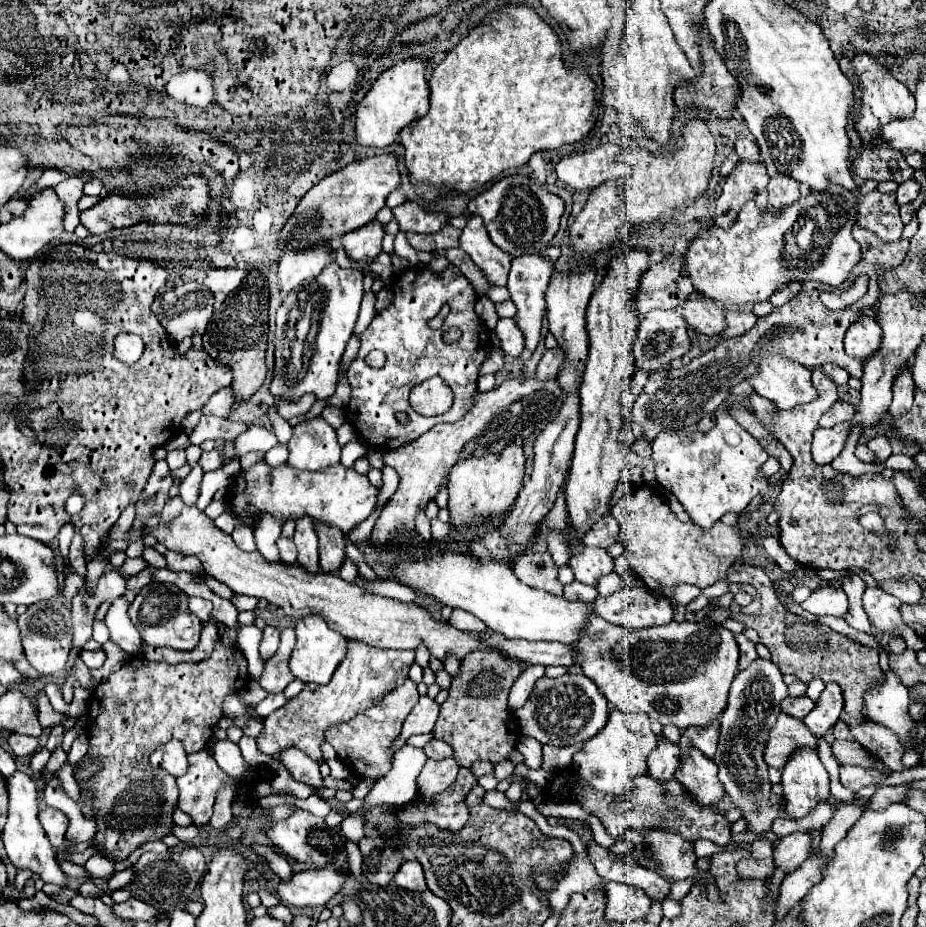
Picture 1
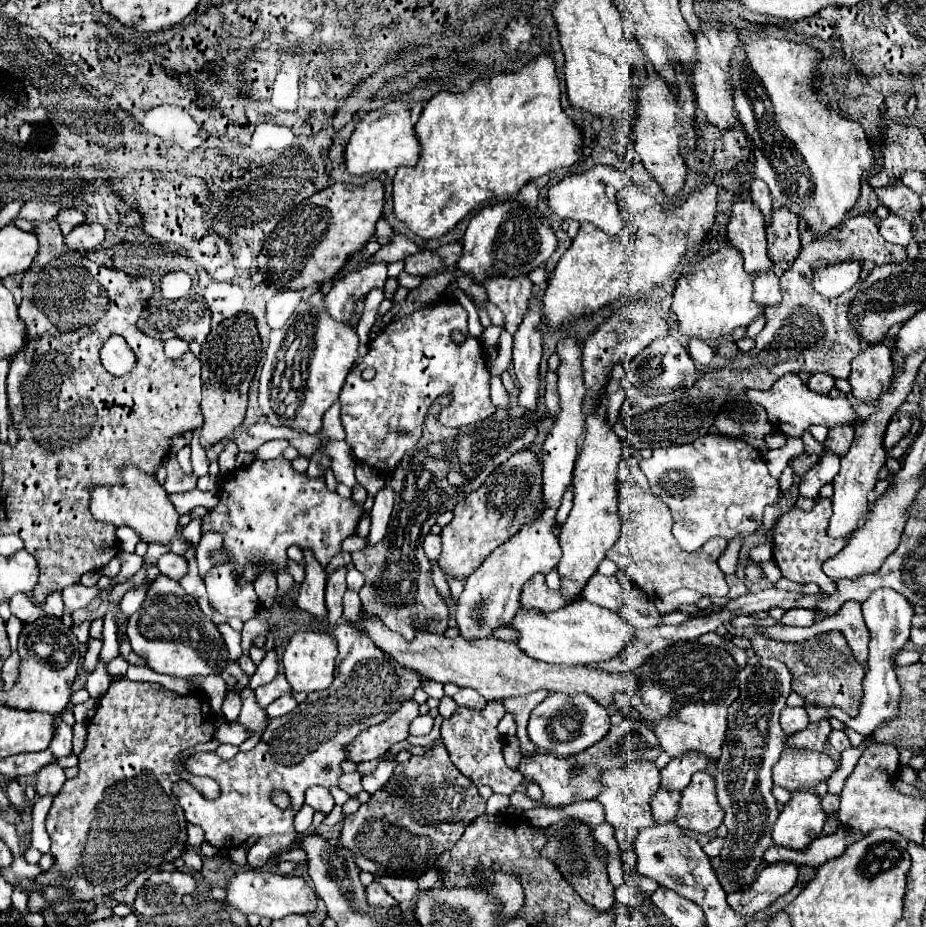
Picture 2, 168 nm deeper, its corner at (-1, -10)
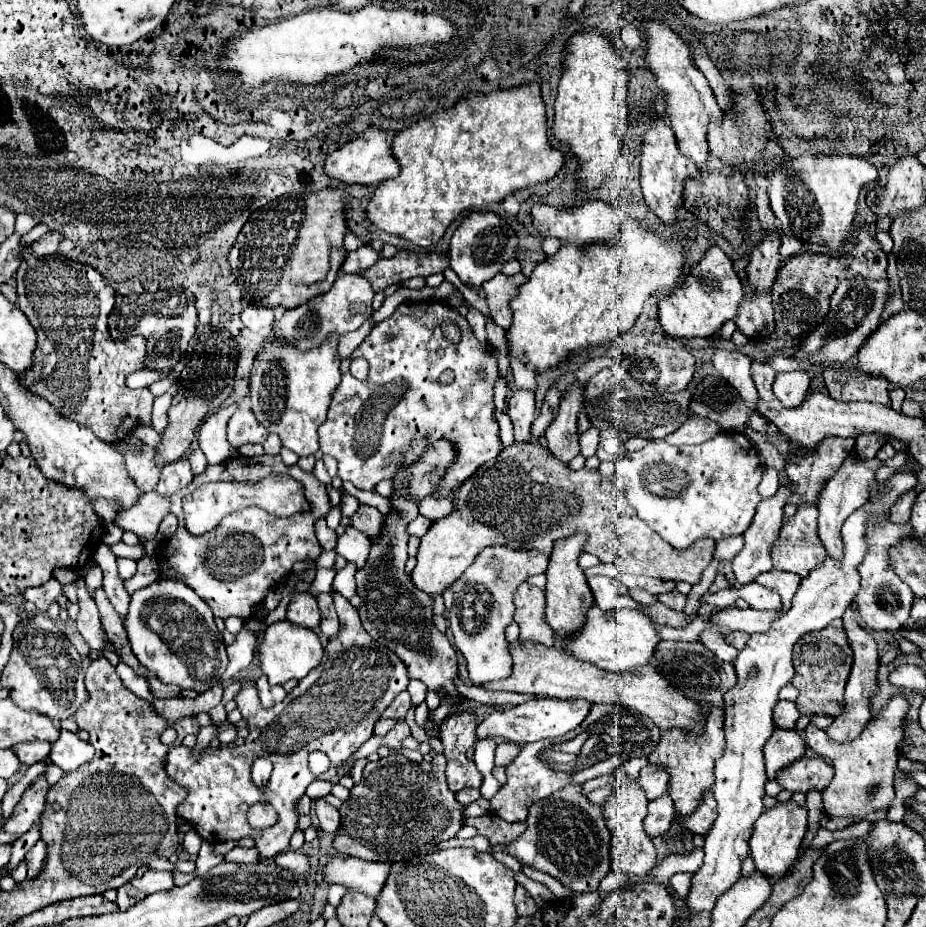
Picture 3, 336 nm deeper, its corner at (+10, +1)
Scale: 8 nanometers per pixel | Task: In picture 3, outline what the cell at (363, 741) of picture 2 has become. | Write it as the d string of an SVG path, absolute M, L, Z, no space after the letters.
M402 691L402 693L386 707L386 711L384 711L380 717L382 717L382 719L388 719L388 717L404 719L408 707L410 707L410 693L408 693L408 691Z

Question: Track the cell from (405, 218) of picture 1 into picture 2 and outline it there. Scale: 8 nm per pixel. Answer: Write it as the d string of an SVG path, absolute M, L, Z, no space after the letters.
M393 236L393 240L379 248L379 252L371 258L371 262L385 262L385 264L391 264L391 262L397 262L397 260L405 260L405 256L411 256L415 254L419 248L405 236Z

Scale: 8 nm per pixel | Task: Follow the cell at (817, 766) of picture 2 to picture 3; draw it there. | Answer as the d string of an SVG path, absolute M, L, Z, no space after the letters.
M802 757L790 767L784 767L776 773L776 781L782 785L782 789L788 789L792 793L802 791L808 793L810 789L824 789L834 775L834 767L824 761L822 757Z

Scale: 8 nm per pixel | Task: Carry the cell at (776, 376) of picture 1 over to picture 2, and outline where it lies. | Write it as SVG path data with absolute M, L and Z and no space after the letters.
M787 374L779 378L769 390L747 390L747 396L751 402L761 404L765 408L767 418L773 424L773 430L789 438L801 438L803 432L813 424L825 428L857 426L857 414L847 398L831 398L831 396L815 394L807 388L807 384L797 374Z

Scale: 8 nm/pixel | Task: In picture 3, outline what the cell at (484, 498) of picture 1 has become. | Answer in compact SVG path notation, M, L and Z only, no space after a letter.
M514 443L510 447L504 447L496 459L478 467L478 471L472 477L468 477L462 485L456 487L452 501L454 511L448 517L436 519L422 537L418 549L418 563L412 571L412 581L420 591L428 595L442 593L446 587L450 587L454 579L458 579L468 569L468 565L474 563L476 555L492 543L540 549L544 553L550 553L556 539L568 537L576 531L586 531L588 543L584 551L596 555L602 563L616 565L620 573L686 581L690 585L696 585L700 581L702 571L710 565L716 547L714 539L698 539L686 549L674 549L636 515L634 507L626 499L626 483L622 485L622 481L614 477L604 479L598 469L582 467L580 471L572 471L540 443Z

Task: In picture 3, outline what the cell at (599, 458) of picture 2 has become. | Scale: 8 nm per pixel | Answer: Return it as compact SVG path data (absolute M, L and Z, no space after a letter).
M578 531L576 535L564 537L560 541L554 543L554 551L550 555L550 563L548 563L548 583L546 583L546 595L548 595L548 603L546 603L546 619L548 625L552 627L554 635L572 635L574 631L580 629L580 625L584 623L584 615L586 609L590 605L594 605L592 593L588 591L588 583L586 583L586 575L578 565L578 557L584 551L588 533Z

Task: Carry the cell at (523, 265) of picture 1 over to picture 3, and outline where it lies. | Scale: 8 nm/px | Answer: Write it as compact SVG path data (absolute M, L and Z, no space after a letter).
M516 389L508 399L506 413L514 423L514 437L516 441L530 441L530 425L536 419L534 415L534 393L528 389Z

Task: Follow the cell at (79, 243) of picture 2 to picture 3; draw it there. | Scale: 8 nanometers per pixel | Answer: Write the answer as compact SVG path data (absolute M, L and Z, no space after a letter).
M50 231L50 233L46 233L42 239L38 239L38 241L32 243L32 251L34 251L38 257L46 257L46 255L58 251L60 241L62 241L62 235L60 235L58 231Z

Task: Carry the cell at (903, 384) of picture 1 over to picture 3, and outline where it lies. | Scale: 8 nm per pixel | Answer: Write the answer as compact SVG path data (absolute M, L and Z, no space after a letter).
M866 433L860 435L860 439L856 439L856 455L860 459L872 459L876 457L878 449L888 441L888 435L880 435L880 433Z

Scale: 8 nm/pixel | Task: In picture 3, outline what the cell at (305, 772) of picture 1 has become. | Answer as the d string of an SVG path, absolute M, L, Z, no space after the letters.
M324 797L314 799L314 805L316 805L316 815L318 815L318 821L320 821L320 829L324 833L334 835L338 831L338 825L340 825L340 813L338 813L338 809L334 809L332 805L328 805L324 801Z

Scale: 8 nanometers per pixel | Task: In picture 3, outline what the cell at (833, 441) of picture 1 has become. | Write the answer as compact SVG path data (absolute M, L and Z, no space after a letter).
M792 483L782 485L778 489L778 493L770 499L762 499L756 507L756 515L752 519L752 525L744 531L744 539L746 545L744 549L732 559L732 569L736 575L736 581L740 585L744 583L752 583L760 573L766 573L772 569L772 559L770 559L770 547L772 547L772 539L776 539L776 531L780 531L780 523L784 517L784 505L788 503L788 499L792 497Z

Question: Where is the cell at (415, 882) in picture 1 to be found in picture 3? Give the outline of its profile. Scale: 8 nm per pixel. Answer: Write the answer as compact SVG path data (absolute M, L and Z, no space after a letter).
M334 857L326 869L324 879L328 883L342 883L350 891L364 891L376 897L388 879L390 867L386 863L372 863L354 857Z

